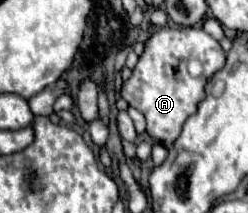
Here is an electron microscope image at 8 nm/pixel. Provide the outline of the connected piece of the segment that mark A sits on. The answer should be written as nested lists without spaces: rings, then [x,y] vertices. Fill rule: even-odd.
[[[163,27],[157,29],[147,41],[145,51],[139,57],[139,63],[133,69],[129,81],[121,87],[121,97],[141,111],[147,119],[147,133],[167,147],[181,135],[181,127],[193,111],[197,111],[197,103],[205,97],[205,83],[225,65],[225,51],[223,47],[207,35],[203,29],[197,27]],[[187,65],[195,65],[195,75],[189,71]]]

